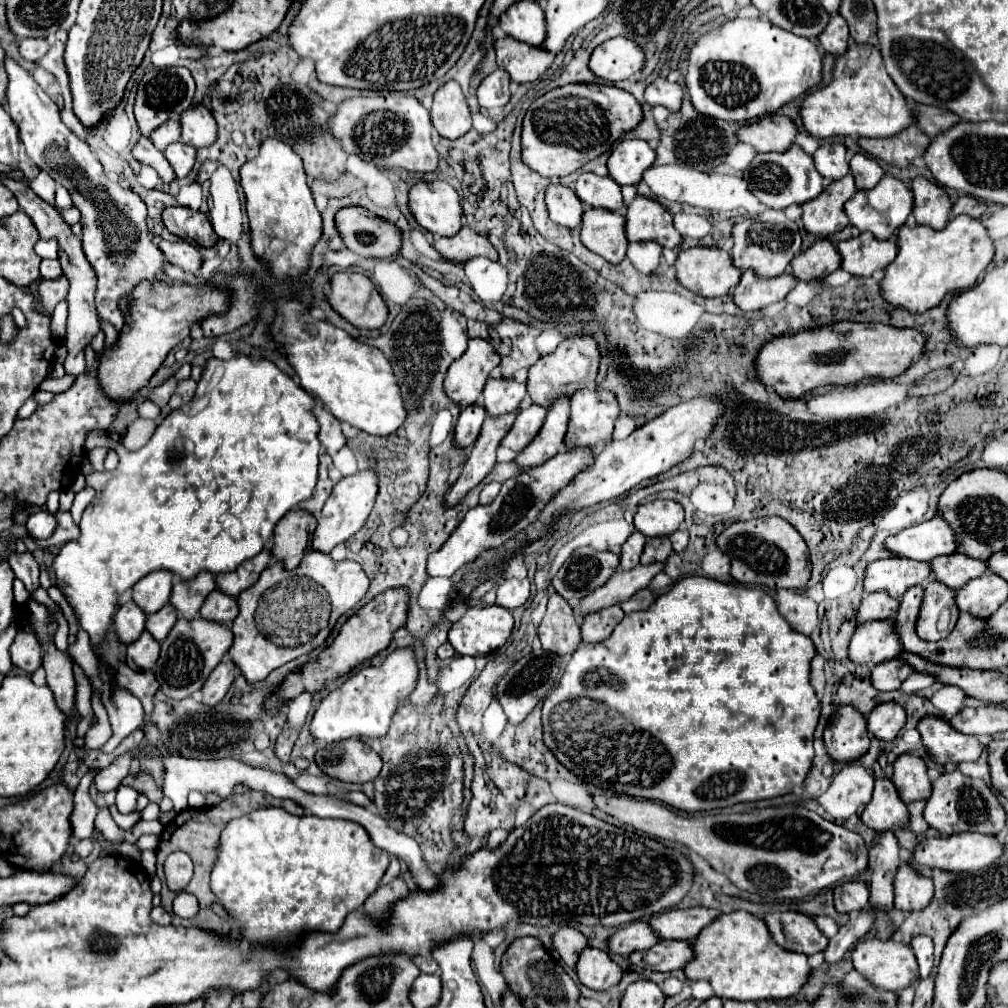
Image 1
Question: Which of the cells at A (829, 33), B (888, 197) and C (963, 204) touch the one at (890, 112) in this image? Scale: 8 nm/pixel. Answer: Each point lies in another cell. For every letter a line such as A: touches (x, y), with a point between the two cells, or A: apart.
A: touches (845, 50)
B: apart
C: apart

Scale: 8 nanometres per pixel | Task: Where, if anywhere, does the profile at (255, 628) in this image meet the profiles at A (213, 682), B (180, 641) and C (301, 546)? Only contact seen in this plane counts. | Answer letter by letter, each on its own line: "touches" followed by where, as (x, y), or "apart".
A: touches (233, 662)
B: touches (232, 640)
C: touches (296, 566)

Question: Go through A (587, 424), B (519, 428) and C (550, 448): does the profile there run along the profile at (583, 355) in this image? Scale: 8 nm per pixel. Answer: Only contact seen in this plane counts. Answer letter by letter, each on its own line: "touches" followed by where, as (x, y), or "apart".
A: touches (582, 388)
B: touches (538, 404)
C: touches (556, 398)

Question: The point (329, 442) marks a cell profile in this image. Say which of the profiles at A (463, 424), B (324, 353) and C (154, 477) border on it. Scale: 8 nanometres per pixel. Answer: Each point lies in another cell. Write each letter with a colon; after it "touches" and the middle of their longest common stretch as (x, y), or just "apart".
A: apart
B: touches (332, 414)
C: touches (319, 428)

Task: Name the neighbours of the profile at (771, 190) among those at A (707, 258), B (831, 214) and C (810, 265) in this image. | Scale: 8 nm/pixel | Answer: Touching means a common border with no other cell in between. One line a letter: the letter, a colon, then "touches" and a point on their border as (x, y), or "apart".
A: apart
B: touches (816, 196)
C: apart

